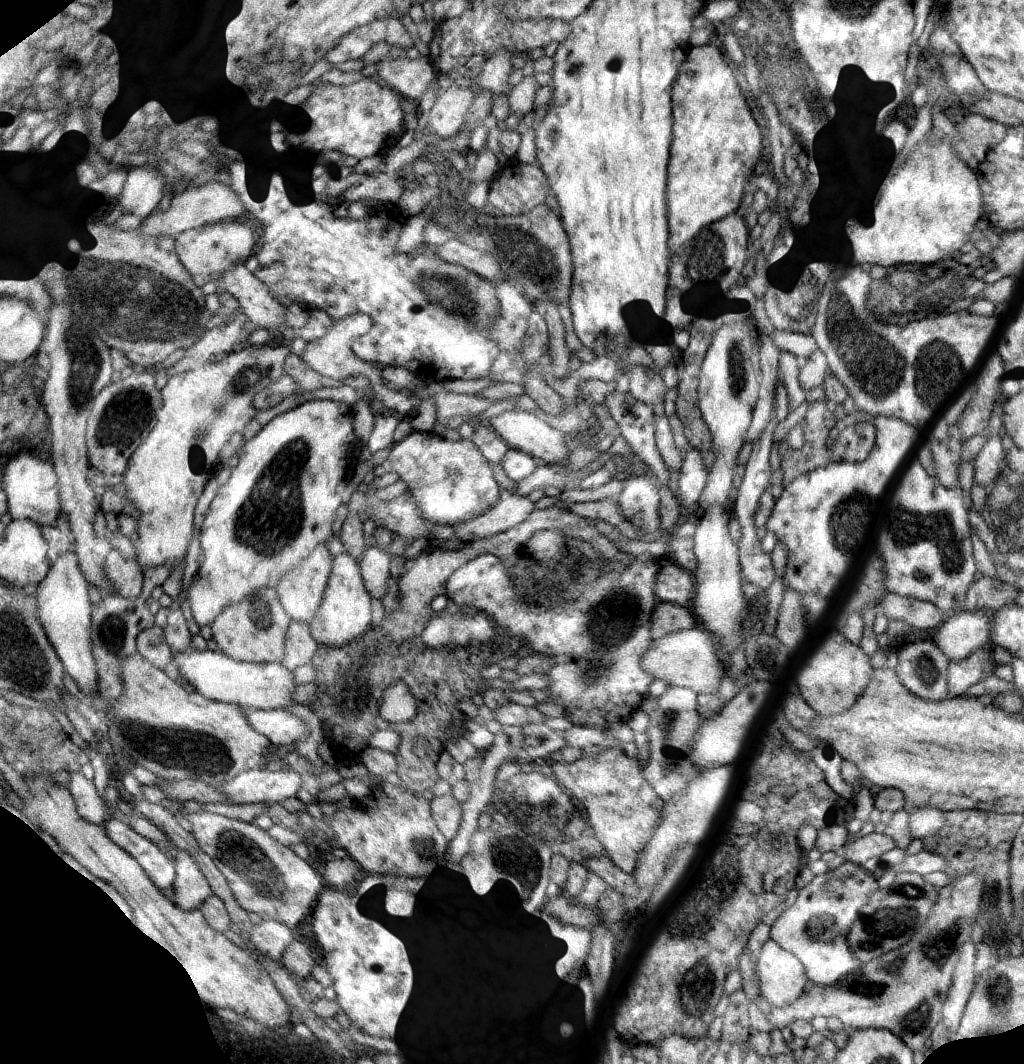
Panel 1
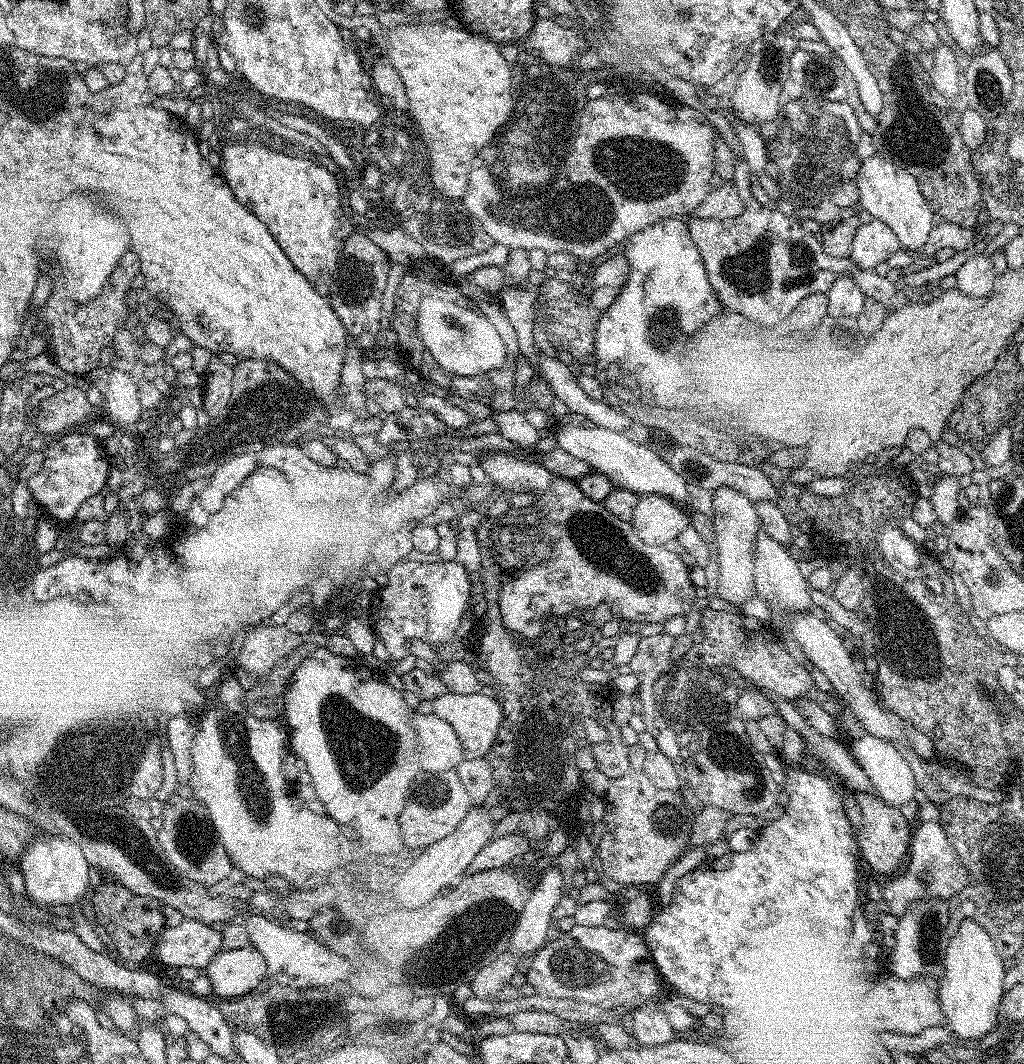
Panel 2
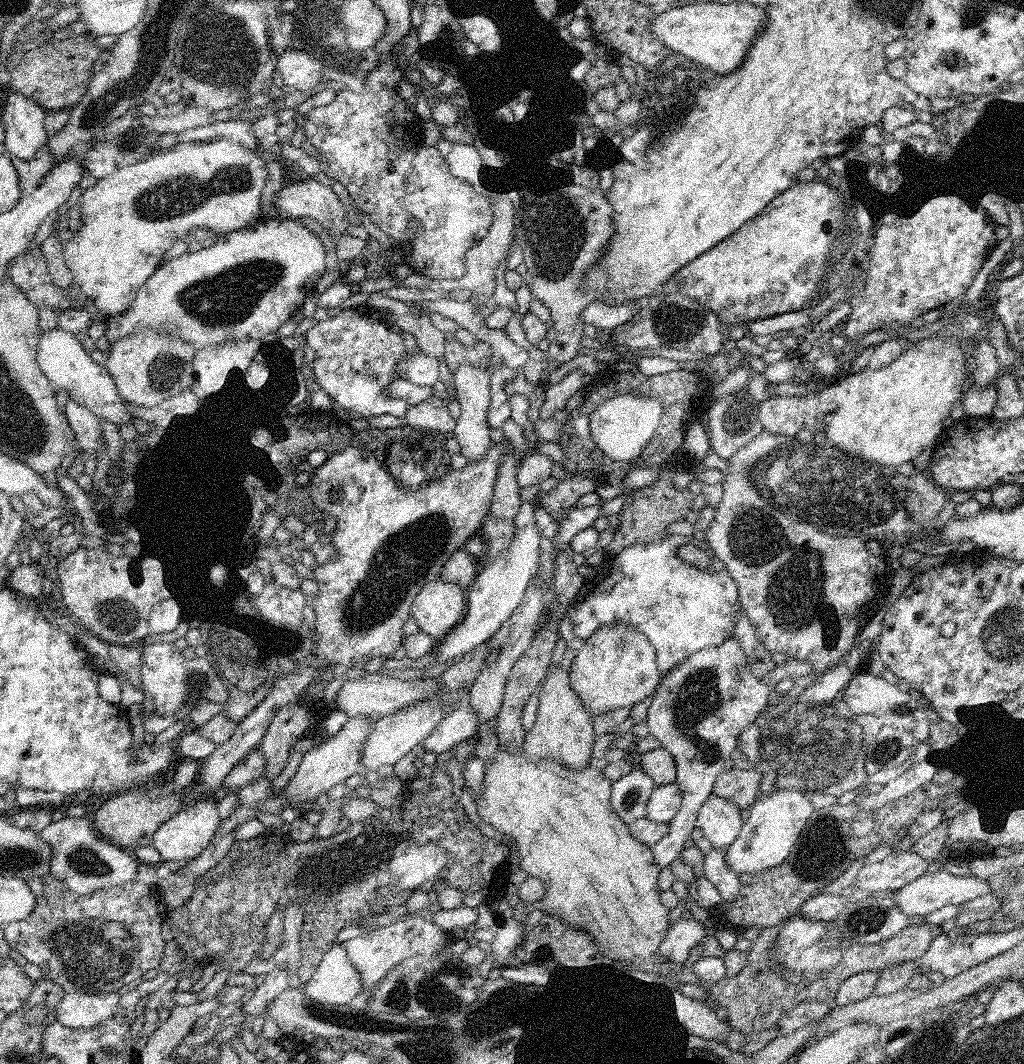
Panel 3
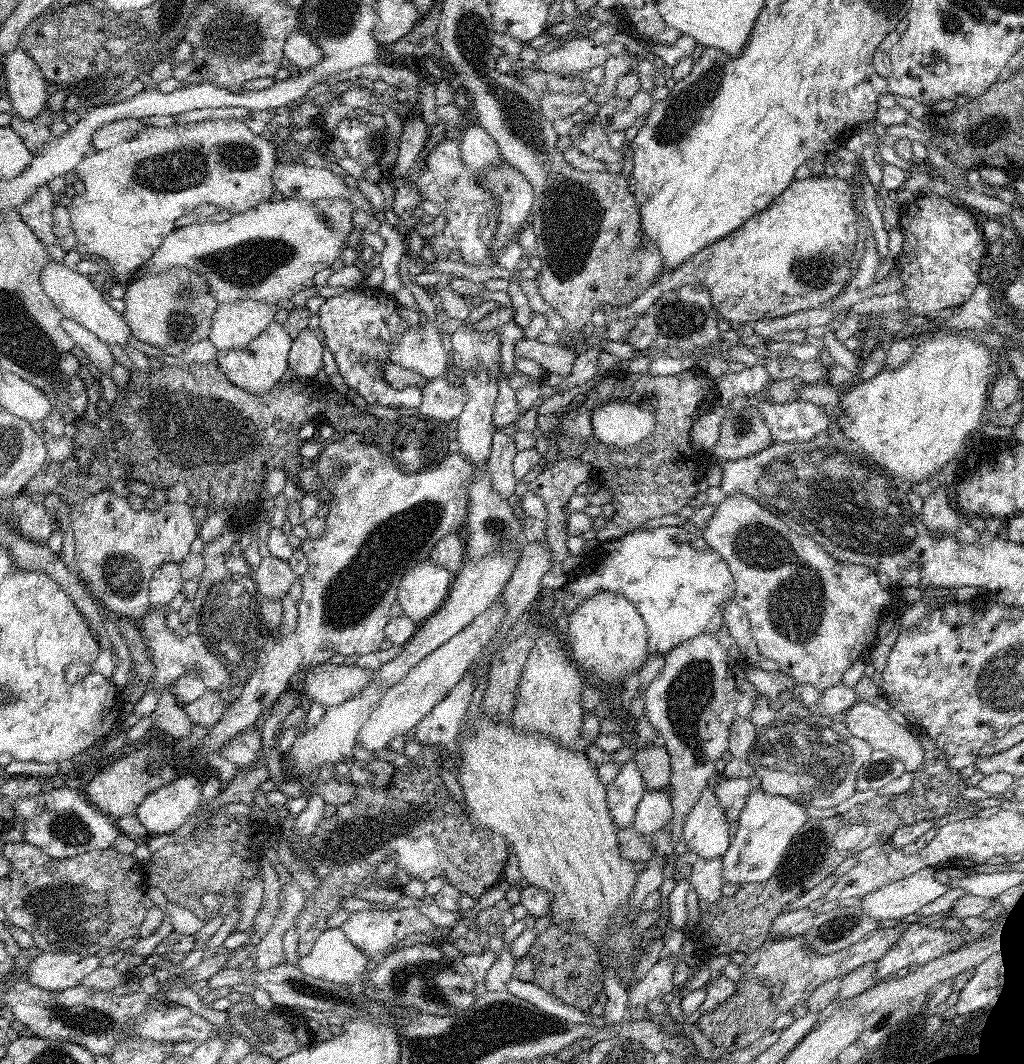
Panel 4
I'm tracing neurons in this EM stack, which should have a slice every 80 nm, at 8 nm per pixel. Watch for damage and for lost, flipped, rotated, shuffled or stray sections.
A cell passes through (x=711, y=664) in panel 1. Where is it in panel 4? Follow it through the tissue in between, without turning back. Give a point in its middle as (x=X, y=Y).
(x=422, y=592)

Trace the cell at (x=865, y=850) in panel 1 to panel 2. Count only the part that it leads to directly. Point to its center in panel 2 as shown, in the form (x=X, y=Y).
(x=945, y=495)

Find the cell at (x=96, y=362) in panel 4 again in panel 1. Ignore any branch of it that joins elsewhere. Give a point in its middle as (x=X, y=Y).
(x=279, y=728)

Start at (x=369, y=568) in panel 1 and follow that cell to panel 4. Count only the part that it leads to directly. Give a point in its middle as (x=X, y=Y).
(x=307, y=356)

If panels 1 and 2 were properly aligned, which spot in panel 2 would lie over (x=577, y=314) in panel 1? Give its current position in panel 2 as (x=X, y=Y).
(x=320, y=410)

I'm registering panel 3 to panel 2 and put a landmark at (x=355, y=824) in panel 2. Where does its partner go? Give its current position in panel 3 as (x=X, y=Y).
(x=138, y=297)

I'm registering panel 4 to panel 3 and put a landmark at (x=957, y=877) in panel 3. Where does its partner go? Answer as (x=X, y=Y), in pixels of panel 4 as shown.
(x=936, y=881)

